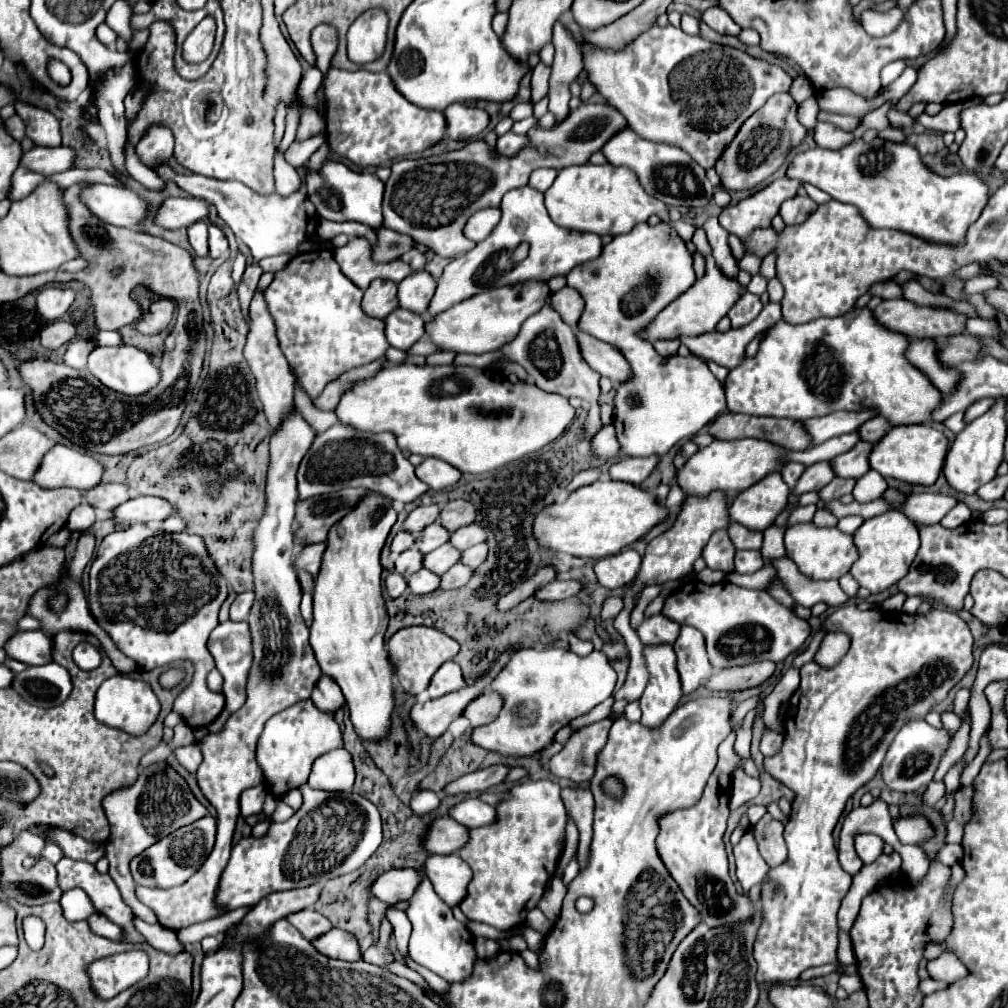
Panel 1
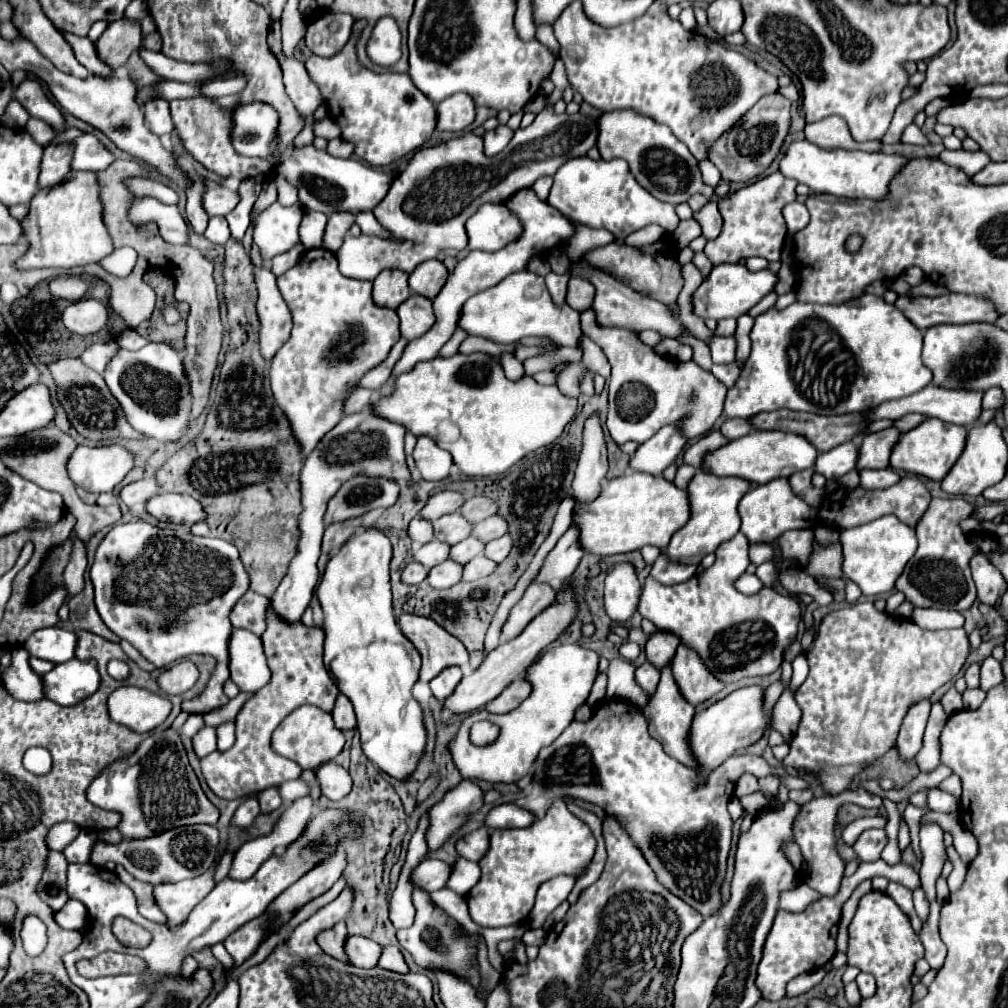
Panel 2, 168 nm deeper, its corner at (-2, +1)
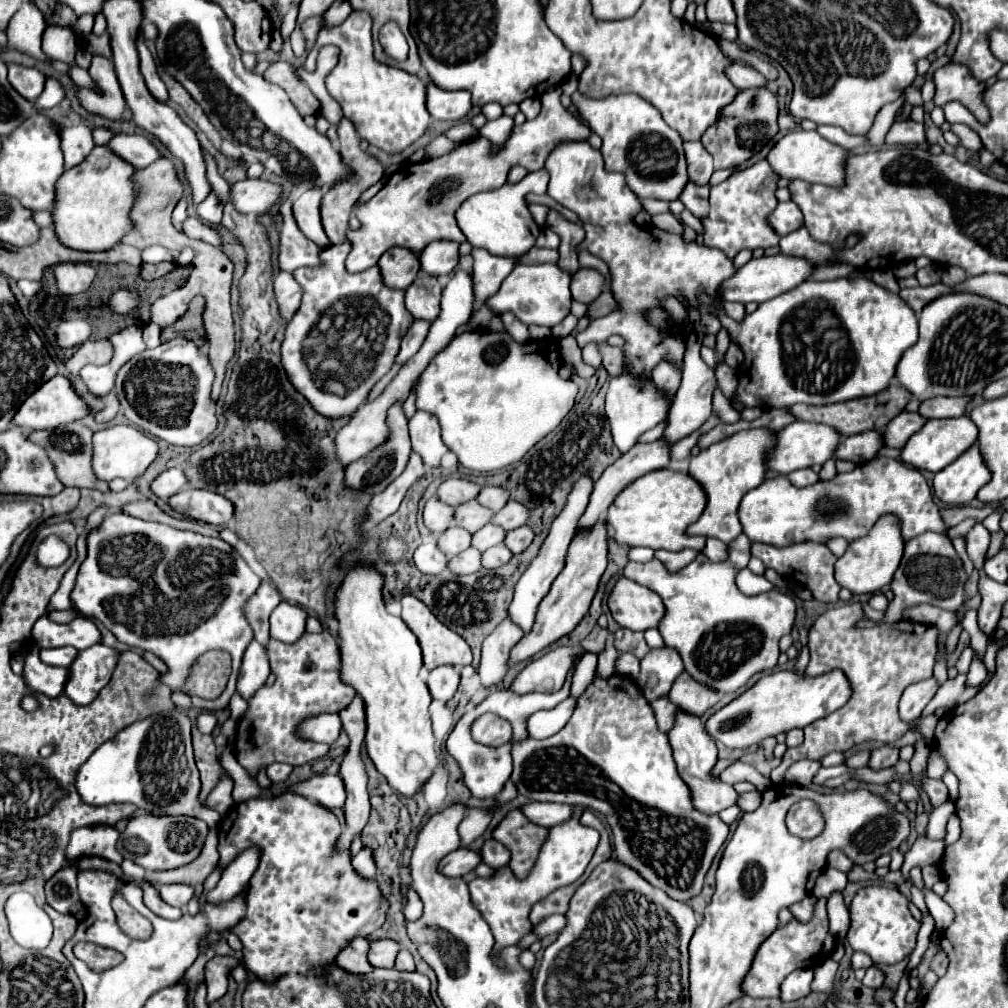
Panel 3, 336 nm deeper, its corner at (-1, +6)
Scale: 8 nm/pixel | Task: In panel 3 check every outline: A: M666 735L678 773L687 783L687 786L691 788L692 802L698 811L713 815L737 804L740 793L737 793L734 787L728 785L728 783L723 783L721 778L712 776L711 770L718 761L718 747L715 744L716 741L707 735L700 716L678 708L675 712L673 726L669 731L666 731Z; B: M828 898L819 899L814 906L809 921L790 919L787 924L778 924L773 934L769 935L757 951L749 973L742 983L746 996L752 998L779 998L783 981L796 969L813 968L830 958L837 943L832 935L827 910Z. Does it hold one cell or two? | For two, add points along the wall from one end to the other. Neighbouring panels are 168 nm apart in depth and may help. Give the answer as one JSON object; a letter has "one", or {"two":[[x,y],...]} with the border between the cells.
{"A":"one","B":"one"}

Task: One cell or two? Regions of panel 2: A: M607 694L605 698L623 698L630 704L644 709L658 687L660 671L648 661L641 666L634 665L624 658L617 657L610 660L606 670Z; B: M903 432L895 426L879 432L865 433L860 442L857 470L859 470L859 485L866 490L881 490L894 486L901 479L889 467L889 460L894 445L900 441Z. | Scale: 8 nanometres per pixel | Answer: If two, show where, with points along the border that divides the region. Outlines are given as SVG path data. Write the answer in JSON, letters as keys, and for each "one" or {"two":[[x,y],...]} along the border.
{"A":{"two":[[635,667],[634,681],[648,699]]},"B":{"two":[[888,467],[873,469],[859,470]]}}

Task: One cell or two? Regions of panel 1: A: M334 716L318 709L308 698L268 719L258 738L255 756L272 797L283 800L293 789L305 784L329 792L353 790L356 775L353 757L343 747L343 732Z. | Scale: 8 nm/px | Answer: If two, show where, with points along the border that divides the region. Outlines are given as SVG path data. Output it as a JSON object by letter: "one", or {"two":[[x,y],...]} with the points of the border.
{"A":{"two":[[342,746],[324,752],[311,764],[307,783]]}}

